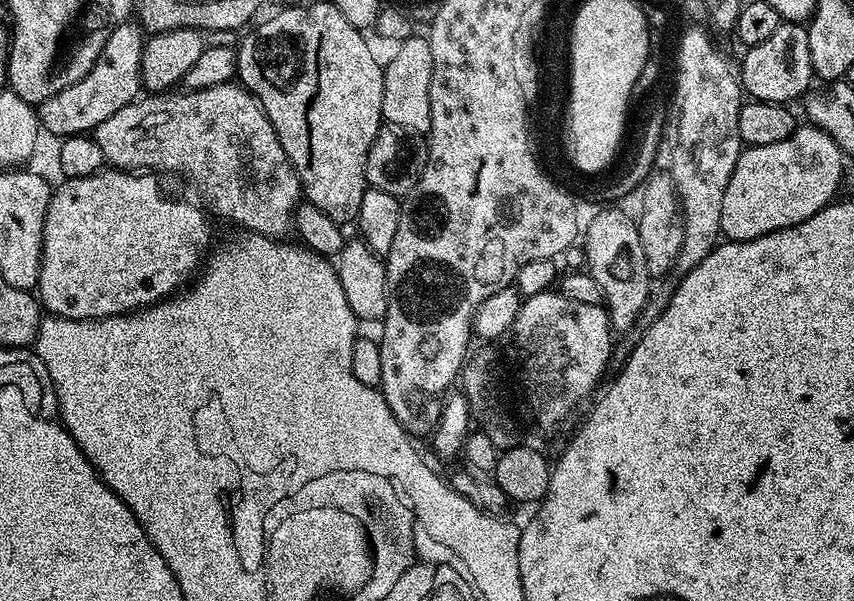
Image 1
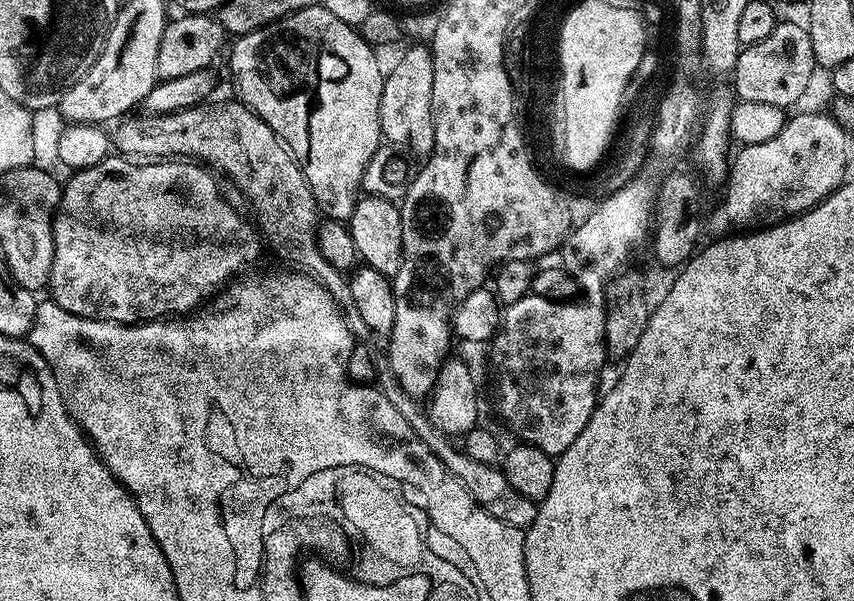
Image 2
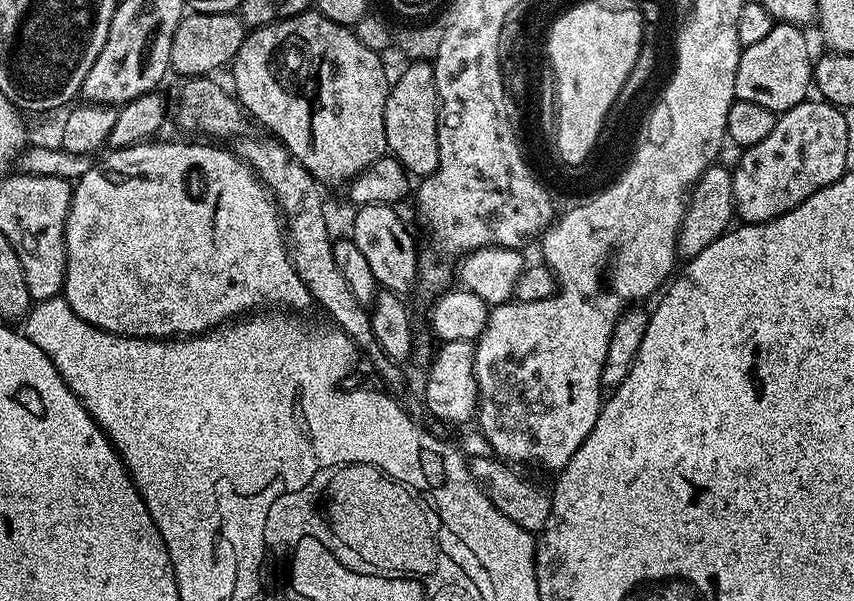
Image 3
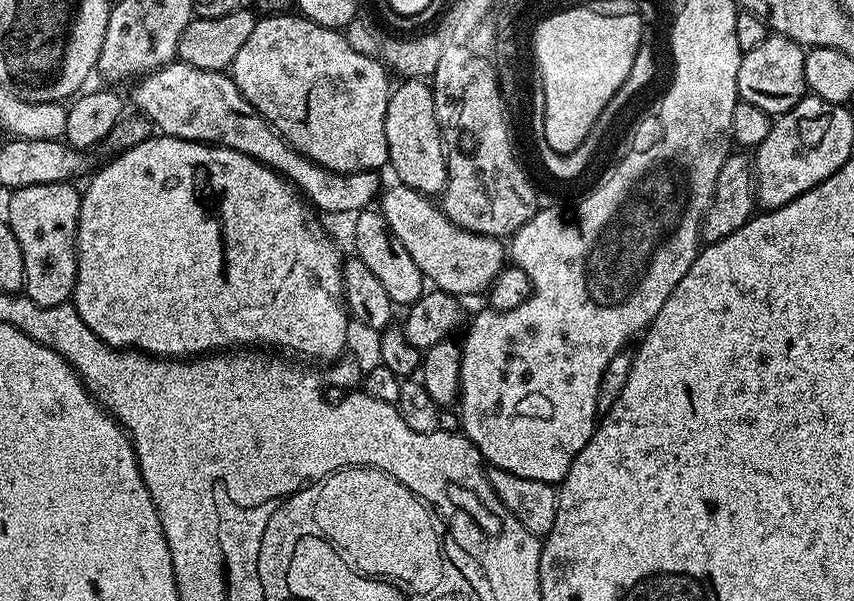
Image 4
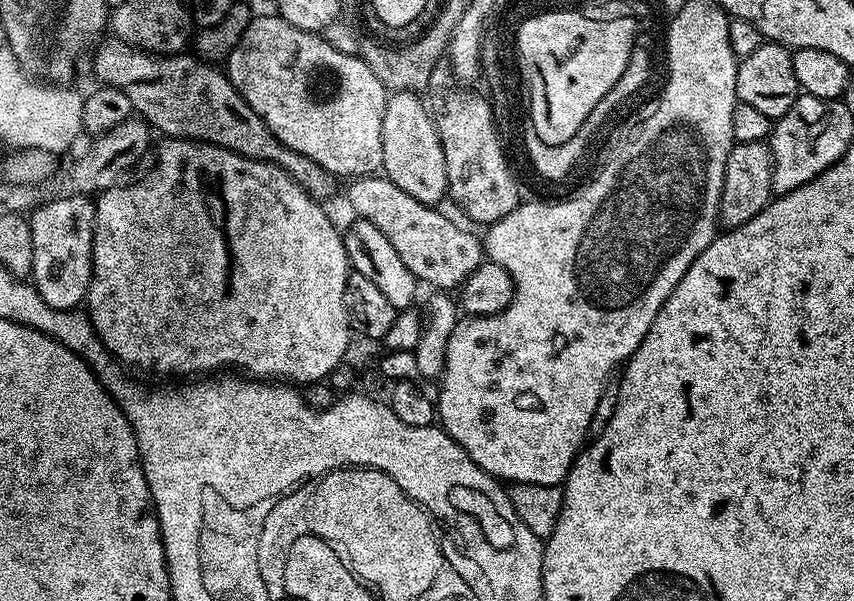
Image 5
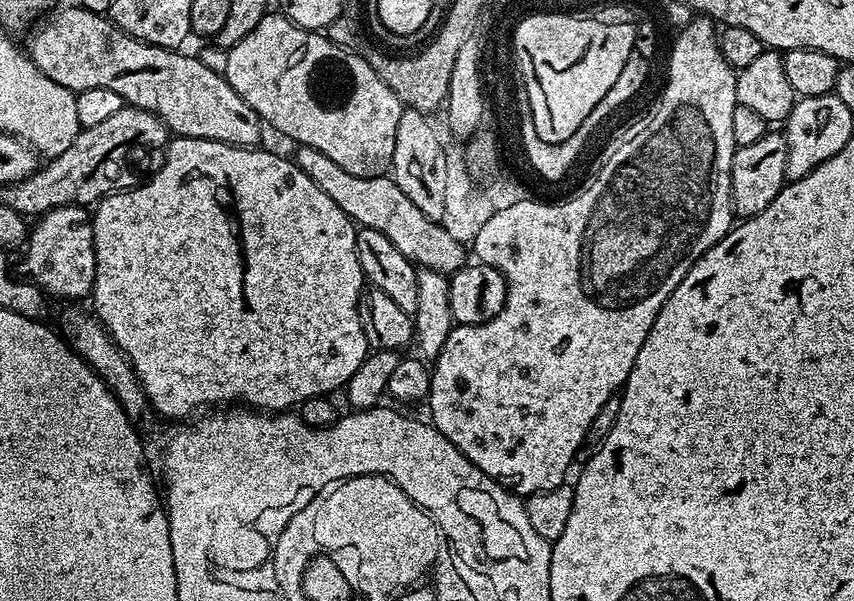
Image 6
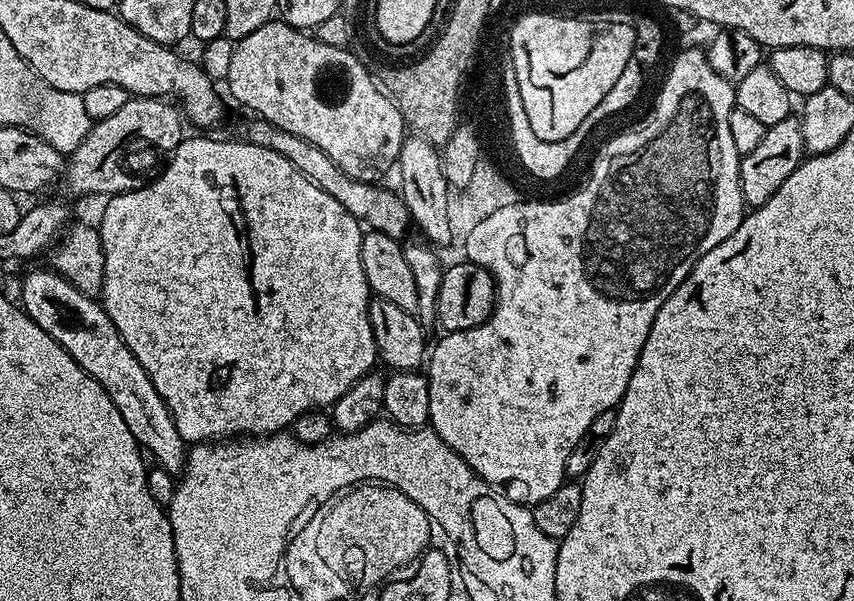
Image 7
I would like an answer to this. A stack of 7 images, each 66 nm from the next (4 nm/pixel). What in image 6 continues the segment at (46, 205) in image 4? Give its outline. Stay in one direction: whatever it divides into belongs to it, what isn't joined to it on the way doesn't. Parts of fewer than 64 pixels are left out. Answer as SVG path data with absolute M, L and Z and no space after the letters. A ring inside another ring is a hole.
M67 204L61 208L50 209L35 222L37 224L31 225L26 237L29 272L27 275L31 283L49 297L61 296L64 300L76 300L79 296L87 297L92 291L96 273L89 209L78 204Z

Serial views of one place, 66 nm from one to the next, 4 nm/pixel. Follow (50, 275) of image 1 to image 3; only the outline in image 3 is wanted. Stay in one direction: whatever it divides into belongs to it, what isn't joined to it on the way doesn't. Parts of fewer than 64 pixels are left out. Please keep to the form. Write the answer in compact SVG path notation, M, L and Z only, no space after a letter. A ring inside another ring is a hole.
M141 142L139 144L131 144L128 148L118 148L109 151L105 160L97 159L93 163L90 170L86 170L86 174L82 174L80 179L75 181L72 189L72 205L68 207L68 217L66 218L66 226L64 227L64 249L66 250L66 270L64 271L64 286L62 295L64 301L74 310L74 314L78 314L78 318L82 318L90 326L101 328L107 332L113 332L115 336L139 336L142 340L162 340L165 338L187 338L189 336L198 336L201 332L209 332L212 328L219 328L222 324L235 321L237 318L243 317L245 314L251 313L253 310L296 310L292 308L308 308L313 307L314 301L308 293L308 287L302 282L302 278L298 278L298 274L294 270L294 266L288 257L288 246L286 243L286 229L282 223L282 213L272 198L272 193L268 191L265 184L261 184L260 179L256 177L251 166L245 164L235 151L224 148L215 148L215 143L200 142L204 144L152 144L154 142Z

